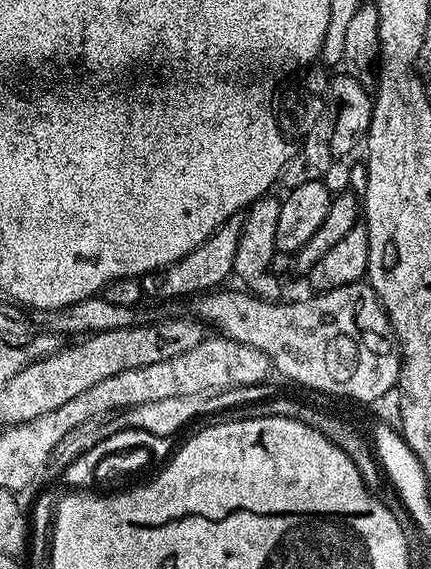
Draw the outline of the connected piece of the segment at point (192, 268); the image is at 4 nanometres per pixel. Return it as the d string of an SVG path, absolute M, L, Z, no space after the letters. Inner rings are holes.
M230 218L217 227L214 234L202 245L190 249L186 257L174 261L169 267L162 267L159 271L151 272L140 279L140 287L144 290L145 296L152 299L180 299L183 295L199 297L213 289L219 288L227 279L233 278L232 266L234 256L232 255L232 243L238 243L240 236L240 223L235 218ZM220 255L220 259L216 259Z

